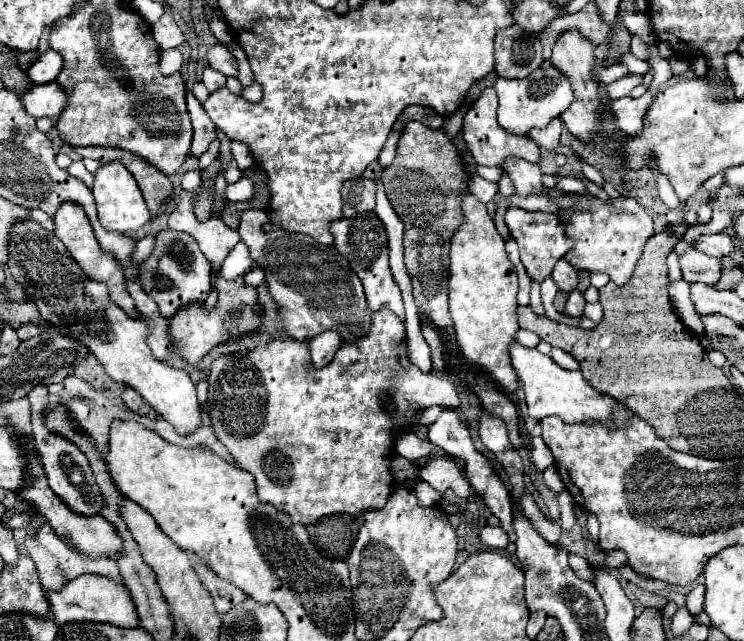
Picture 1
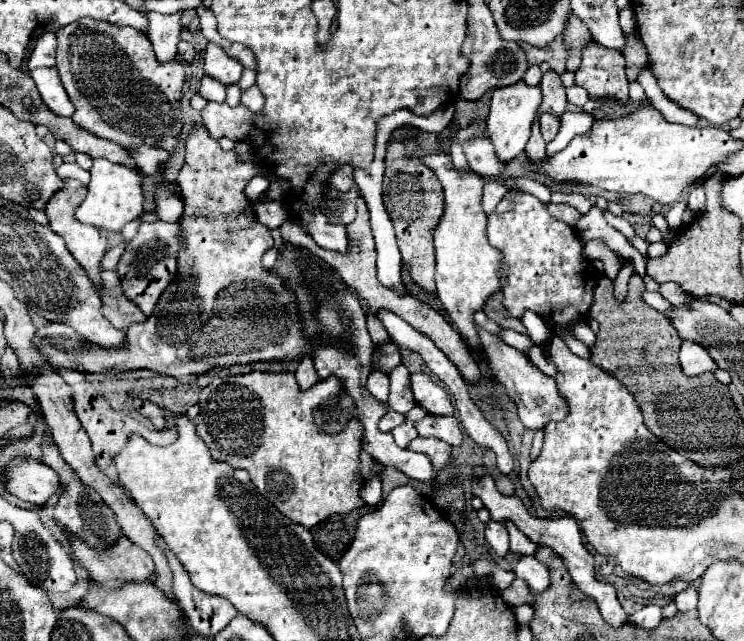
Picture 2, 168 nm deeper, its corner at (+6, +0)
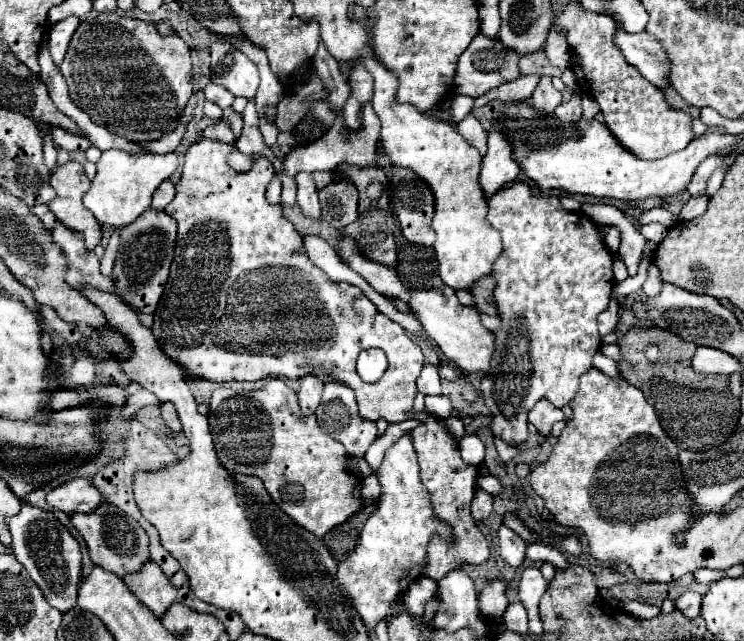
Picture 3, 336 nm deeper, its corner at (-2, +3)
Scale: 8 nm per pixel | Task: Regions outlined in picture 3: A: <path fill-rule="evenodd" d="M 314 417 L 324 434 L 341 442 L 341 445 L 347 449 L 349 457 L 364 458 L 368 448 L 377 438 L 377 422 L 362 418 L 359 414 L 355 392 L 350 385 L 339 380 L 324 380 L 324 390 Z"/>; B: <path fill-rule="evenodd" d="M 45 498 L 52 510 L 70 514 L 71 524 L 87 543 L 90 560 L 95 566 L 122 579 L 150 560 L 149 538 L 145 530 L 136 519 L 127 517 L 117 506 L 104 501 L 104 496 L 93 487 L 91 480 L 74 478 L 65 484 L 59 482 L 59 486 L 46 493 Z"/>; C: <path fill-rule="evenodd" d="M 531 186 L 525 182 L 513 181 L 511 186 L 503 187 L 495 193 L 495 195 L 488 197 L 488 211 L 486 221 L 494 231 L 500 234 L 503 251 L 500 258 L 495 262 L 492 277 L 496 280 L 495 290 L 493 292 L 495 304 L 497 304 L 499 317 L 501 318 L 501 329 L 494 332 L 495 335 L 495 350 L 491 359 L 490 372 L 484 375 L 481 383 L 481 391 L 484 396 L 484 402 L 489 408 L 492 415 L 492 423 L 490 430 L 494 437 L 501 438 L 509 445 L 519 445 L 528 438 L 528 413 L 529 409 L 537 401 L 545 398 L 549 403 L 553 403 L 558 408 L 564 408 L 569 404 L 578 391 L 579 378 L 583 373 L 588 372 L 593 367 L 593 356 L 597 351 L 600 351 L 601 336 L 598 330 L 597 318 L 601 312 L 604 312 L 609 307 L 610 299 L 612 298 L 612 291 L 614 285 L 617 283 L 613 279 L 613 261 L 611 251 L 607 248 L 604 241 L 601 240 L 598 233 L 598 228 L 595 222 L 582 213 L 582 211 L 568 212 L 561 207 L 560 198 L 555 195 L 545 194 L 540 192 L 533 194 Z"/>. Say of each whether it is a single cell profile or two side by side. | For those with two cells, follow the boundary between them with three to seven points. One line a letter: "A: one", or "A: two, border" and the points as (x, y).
A: one
B: two, border (103, 501), (90, 511), (77, 510), (69, 513)
C: one

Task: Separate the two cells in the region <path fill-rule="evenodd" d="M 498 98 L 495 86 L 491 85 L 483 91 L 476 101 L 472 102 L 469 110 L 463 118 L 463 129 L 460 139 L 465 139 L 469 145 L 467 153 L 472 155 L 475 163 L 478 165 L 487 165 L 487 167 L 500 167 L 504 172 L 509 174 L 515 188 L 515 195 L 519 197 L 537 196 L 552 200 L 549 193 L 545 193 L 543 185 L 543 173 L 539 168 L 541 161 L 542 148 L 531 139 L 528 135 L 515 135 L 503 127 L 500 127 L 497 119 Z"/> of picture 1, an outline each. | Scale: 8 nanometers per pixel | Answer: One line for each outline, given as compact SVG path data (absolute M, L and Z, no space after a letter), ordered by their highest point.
M491 85L483 91L476 101L472 102L469 110L463 118L463 129L460 139L465 139L469 145L467 153L472 155L475 163L478 165L487 165L487 167L502 167L507 159L518 158L529 163L539 164L542 156L542 148L528 135L515 135L503 127L500 127L497 119L498 98L495 86Z
M511 158L502 163L500 167L504 172L509 174L515 188L515 195L519 197L537 196L552 200L549 193L545 193L543 185L543 173L539 164L529 163L523 159Z

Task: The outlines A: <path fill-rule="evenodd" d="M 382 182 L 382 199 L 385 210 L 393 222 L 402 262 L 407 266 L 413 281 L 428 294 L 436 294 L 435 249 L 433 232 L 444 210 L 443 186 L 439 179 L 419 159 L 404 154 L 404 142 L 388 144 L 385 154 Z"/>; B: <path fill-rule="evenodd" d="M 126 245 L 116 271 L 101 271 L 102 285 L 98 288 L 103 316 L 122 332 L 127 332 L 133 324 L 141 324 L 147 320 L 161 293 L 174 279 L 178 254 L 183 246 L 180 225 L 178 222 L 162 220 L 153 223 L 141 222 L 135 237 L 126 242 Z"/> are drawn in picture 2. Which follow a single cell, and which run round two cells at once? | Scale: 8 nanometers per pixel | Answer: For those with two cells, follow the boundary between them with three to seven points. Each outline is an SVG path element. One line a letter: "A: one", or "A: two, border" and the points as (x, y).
A: one
B: two, border (116, 271), (123, 293), (147, 316)

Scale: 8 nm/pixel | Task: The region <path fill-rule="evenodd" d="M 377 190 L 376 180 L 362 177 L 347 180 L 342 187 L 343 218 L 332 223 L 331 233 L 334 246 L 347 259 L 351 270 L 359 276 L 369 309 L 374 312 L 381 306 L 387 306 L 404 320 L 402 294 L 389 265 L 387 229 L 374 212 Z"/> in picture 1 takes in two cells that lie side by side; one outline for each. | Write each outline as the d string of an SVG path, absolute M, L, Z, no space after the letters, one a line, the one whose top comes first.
M362 177L347 180L342 187L343 218L351 218L376 207L376 180Z
M374 210L334 221L331 225L331 233L334 238L334 246L347 259L351 270L359 276L369 309L374 312L381 306L387 306L391 312L395 312L399 318L404 320L402 294L389 265L387 229L383 222L380 222Z

